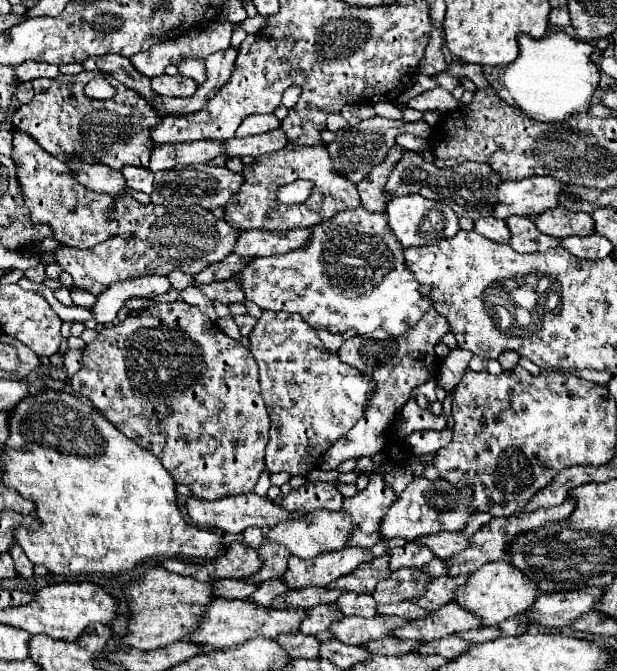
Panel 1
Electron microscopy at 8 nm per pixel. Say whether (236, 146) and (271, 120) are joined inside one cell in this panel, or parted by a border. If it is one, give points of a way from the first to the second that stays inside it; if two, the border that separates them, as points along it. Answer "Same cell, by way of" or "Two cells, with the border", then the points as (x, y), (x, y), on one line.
Two cells, with the border (235, 136), (243, 138), (247, 137), (247, 135), (256, 135), (259, 133), (266, 133), (267, 131), (273, 131), (273, 129), (282, 128)

